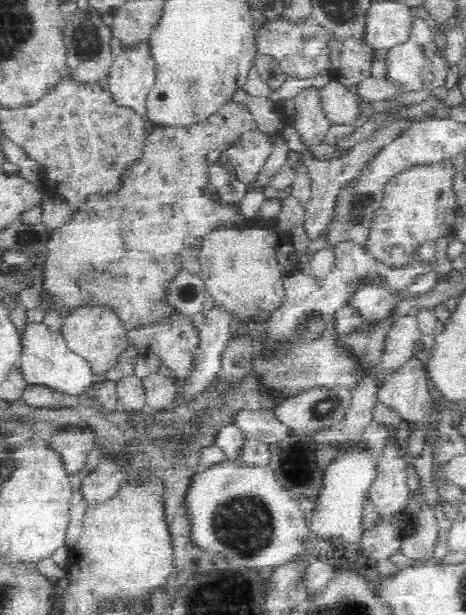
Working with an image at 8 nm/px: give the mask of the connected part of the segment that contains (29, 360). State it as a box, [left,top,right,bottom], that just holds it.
[18,323,98,395]

